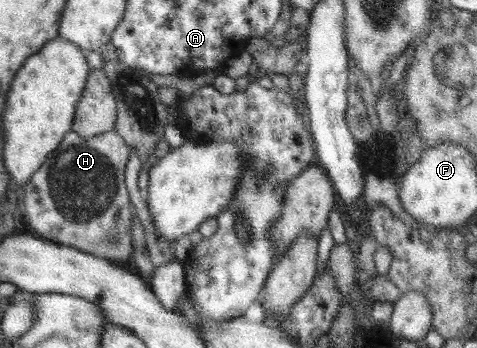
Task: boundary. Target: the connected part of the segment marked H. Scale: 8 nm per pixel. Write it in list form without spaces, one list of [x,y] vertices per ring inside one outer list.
[[[71,131],[24,184],[23,204],[33,234],[122,264],[133,252],[126,164],[130,148],[118,132],[83,137]]]

